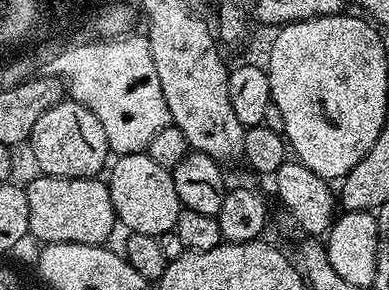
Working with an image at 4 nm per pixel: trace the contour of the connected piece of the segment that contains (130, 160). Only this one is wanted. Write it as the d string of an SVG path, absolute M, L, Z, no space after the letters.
M146 151L125 154L116 161L116 165L114 162L109 169L111 177L107 181L107 190L113 199L118 224L122 228L124 225L124 230L150 237L159 238L162 233L172 232L181 206L177 199L177 187L173 187L170 169L153 163Z

